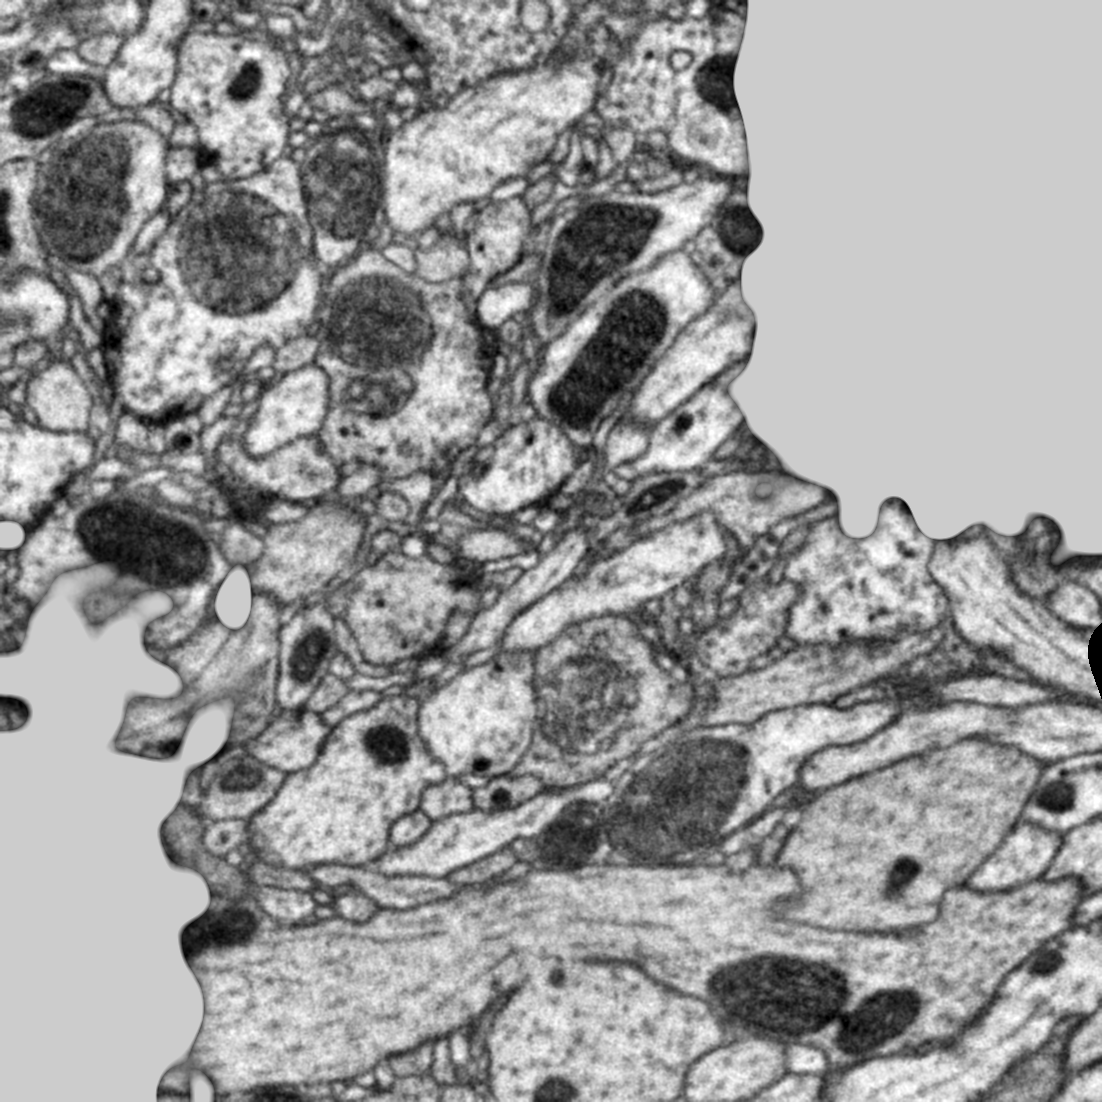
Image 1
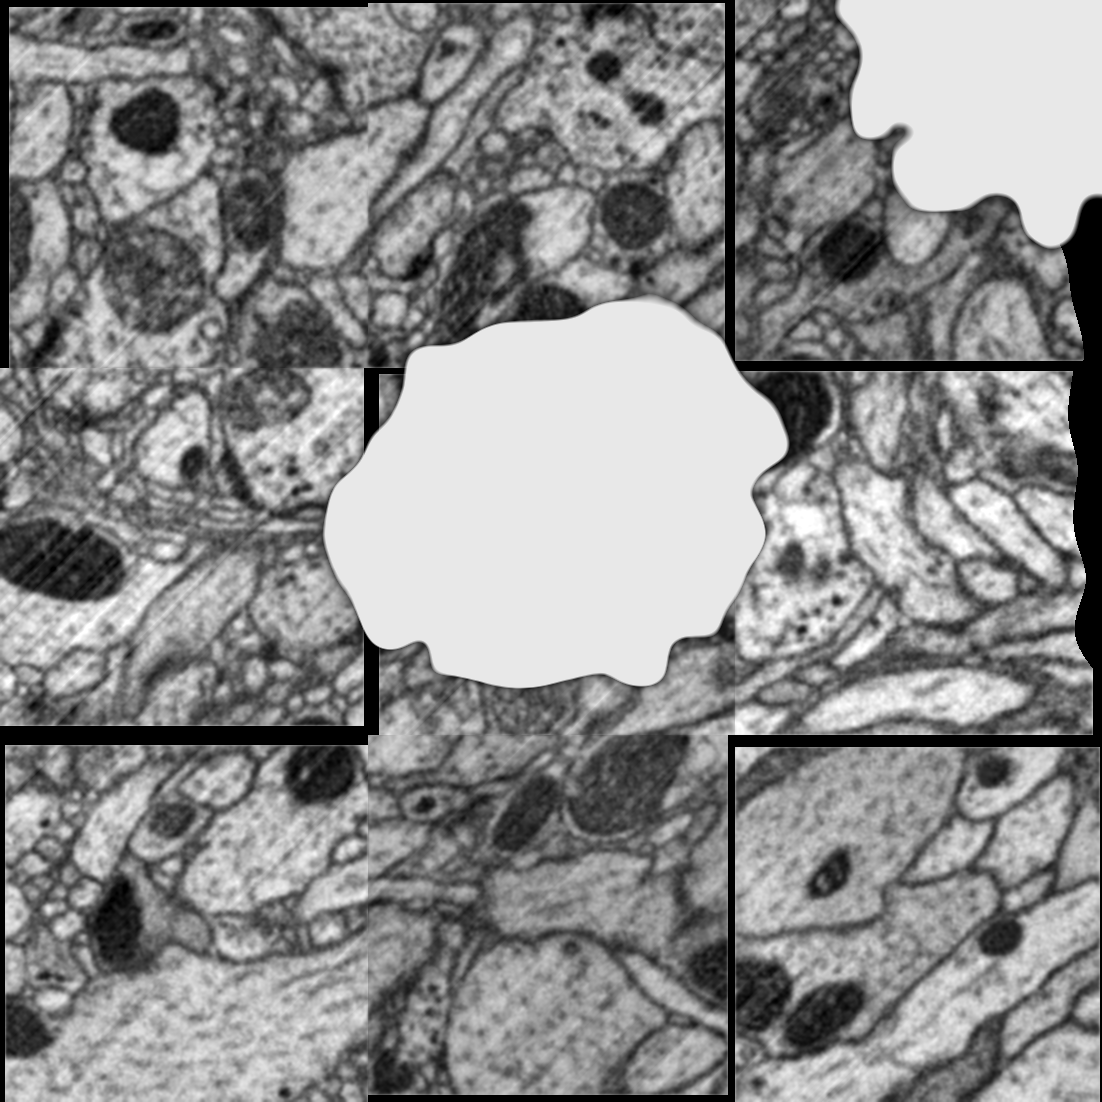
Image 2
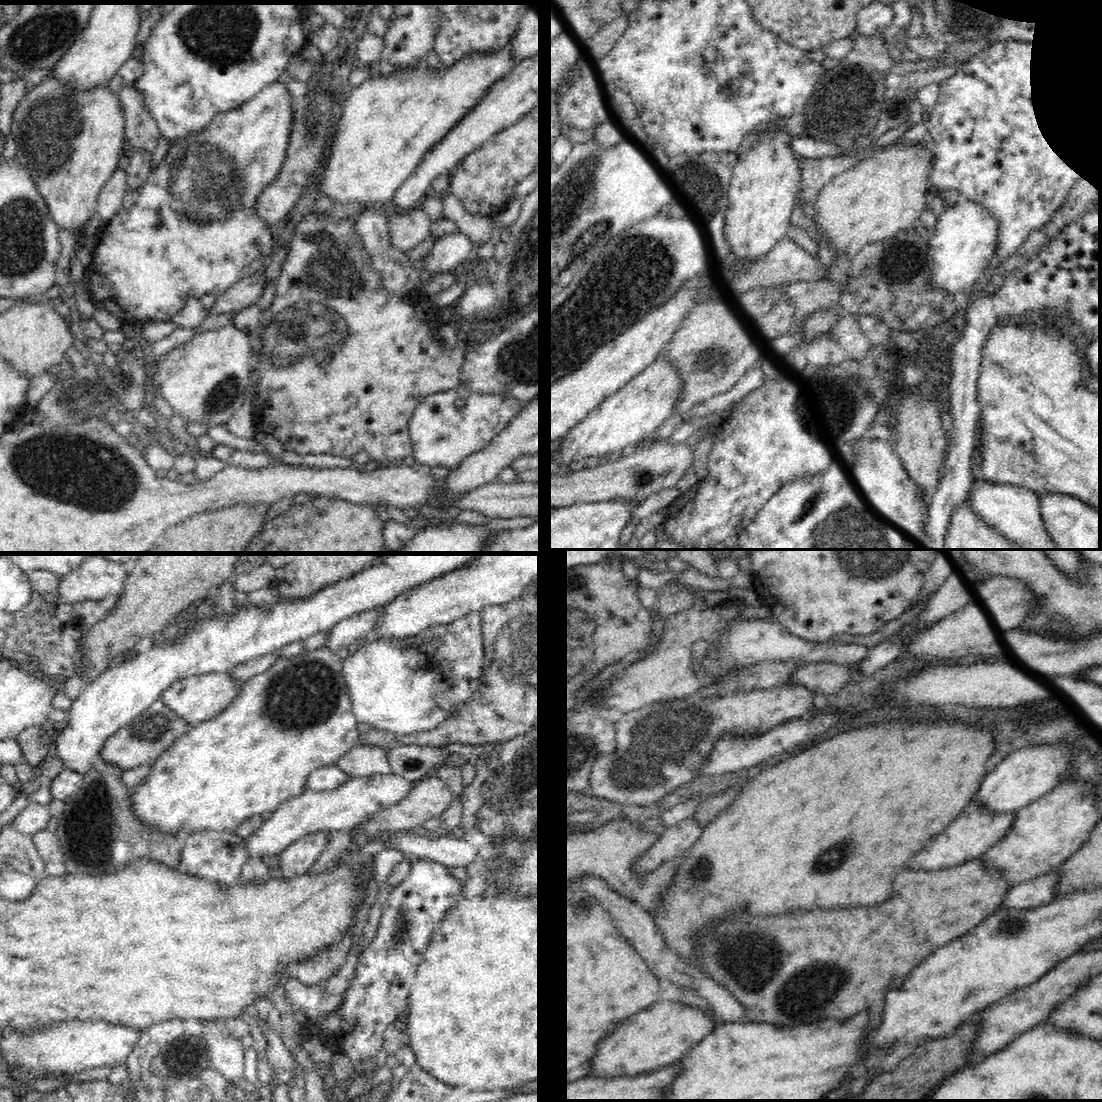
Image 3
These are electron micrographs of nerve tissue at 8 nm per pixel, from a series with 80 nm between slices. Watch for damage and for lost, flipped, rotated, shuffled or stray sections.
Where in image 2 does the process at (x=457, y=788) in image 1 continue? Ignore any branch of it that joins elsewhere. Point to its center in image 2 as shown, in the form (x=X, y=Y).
(x=378, y=804)

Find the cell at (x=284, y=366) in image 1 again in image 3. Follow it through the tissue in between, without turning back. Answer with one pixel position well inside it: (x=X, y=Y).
(x=246, y=291)

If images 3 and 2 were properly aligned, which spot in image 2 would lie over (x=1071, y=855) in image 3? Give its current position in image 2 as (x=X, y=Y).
(x=1044, y=864)

